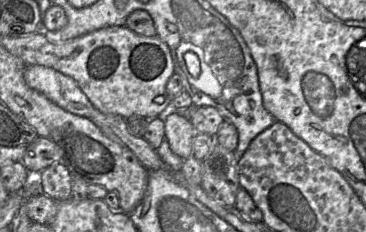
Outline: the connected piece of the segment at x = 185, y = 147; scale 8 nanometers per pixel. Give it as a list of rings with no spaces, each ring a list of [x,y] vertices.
[[[164,111],[160,118],[165,124],[165,138],[174,154],[182,159],[193,156],[195,130],[190,120],[176,112]]]

